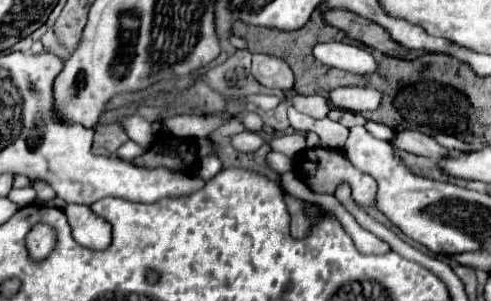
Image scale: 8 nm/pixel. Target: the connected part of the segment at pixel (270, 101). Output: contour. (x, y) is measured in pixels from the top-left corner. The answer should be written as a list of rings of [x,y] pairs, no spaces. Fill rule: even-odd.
[[[250,96],[250,102],[254,102],[262,110],[272,110],[281,103],[278,96]]]

